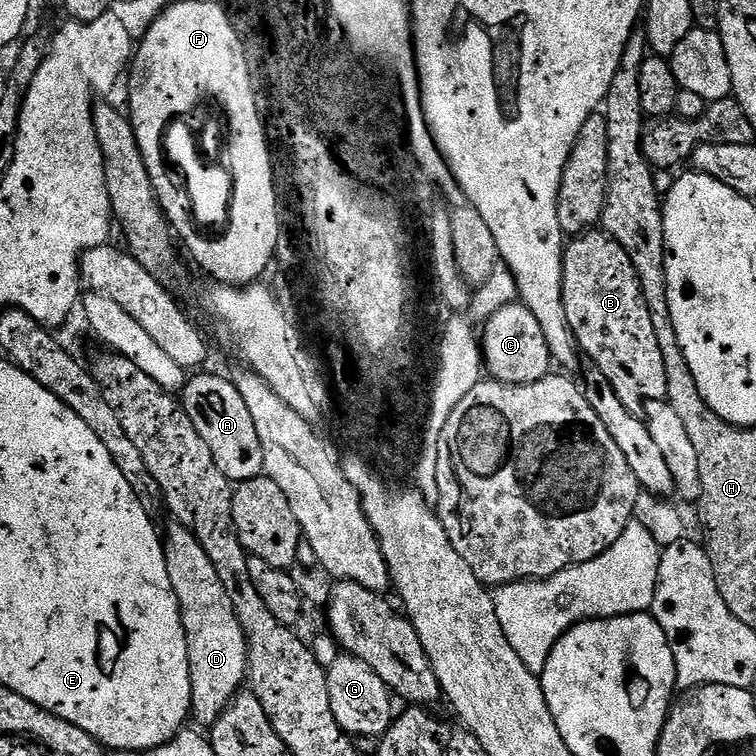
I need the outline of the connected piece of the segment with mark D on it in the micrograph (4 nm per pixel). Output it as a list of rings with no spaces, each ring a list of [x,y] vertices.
[[[175,522],[169,525],[168,532],[166,528],[162,539],[166,570],[170,570],[170,583],[174,585],[174,594],[178,594],[182,626],[186,630],[192,682],[191,715],[198,723],[211,726],[225,712],[236,693],[245,687],[248,674],[248,637],[244,635],[238,622],[238,614],[234,610],[234,602],[230,602],[230,594],[226,594],[226,586],[222,586],[222,578],[218,578],[218,570],[214,570],[214,562],[210,562],[206,550],[202,550],[202,542],[198,542],[198,538],[186,526]]]

